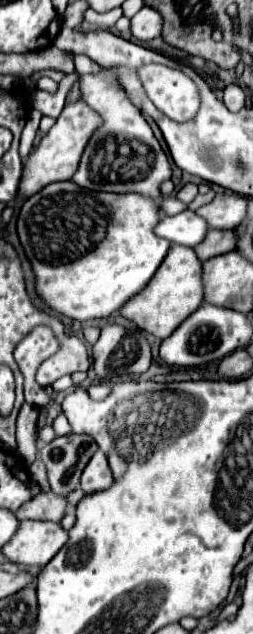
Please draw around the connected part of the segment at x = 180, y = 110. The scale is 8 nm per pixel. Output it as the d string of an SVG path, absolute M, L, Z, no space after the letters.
M146 65L139 69L148 97L160 111L166 111L174 121L184 123L198 111L200 97L194 81L182 71L165 65Z

